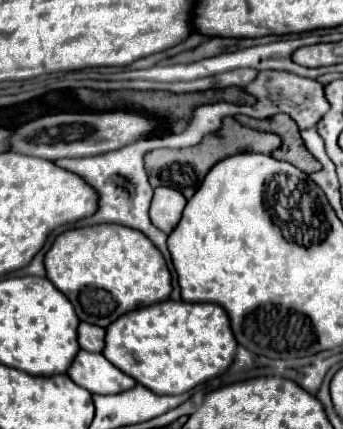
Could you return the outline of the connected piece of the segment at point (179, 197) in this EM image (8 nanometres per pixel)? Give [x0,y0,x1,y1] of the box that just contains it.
[150,187,186,235]

